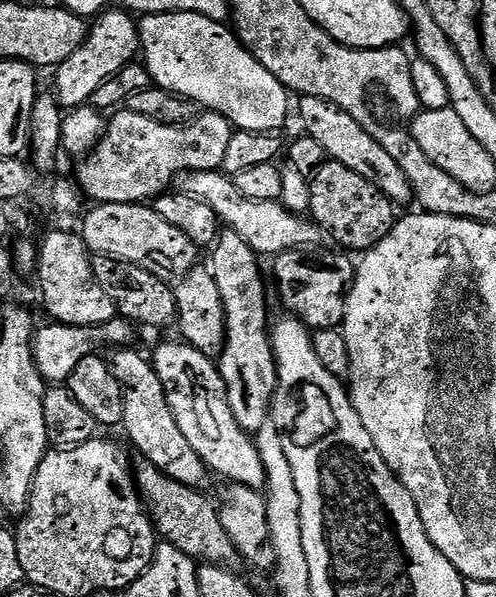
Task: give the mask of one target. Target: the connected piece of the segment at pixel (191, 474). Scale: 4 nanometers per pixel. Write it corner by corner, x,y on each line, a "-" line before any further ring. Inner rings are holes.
133,349
114,350
113,359
108,360
108,365
121,387
121,398
125,401
121,423
133,442
132,450
137,450
136,454
140,458
155,465
175,481
188,487
204,488
205,475
207,476
205,462
201,460
199,453
195,453
195,449
191,449
187,437
183,437
183,429
179,429
175,421
175,413
167,401
163,383
159,381
152,362
146,356
144,359
139,352
129,350

